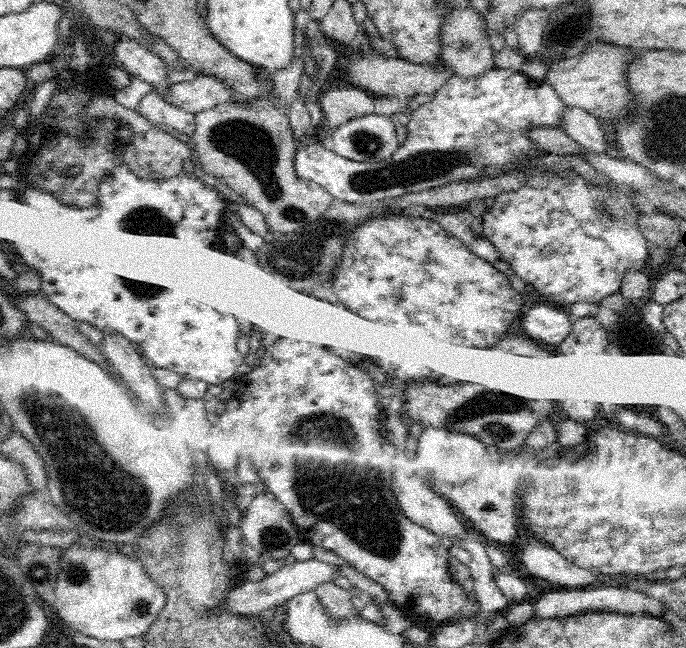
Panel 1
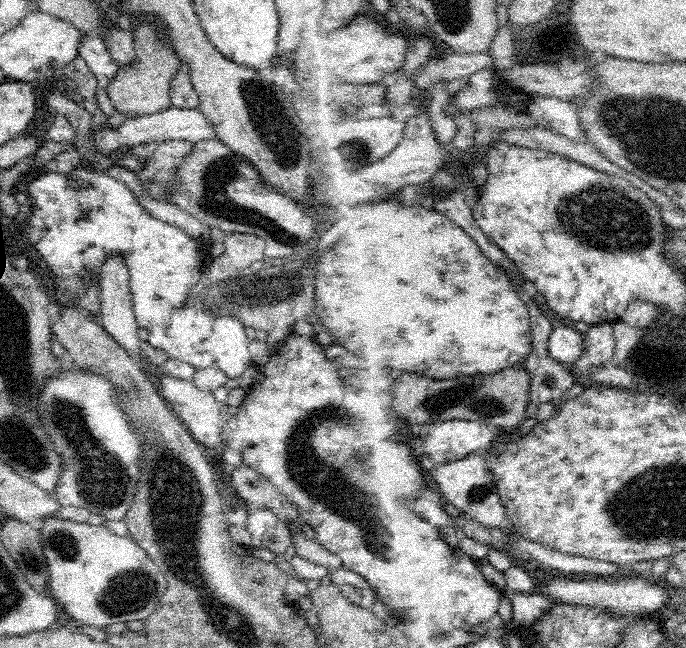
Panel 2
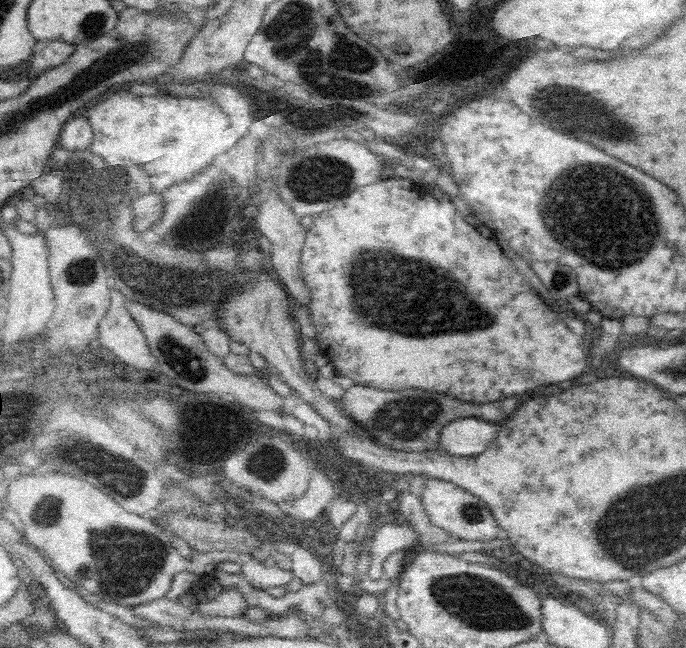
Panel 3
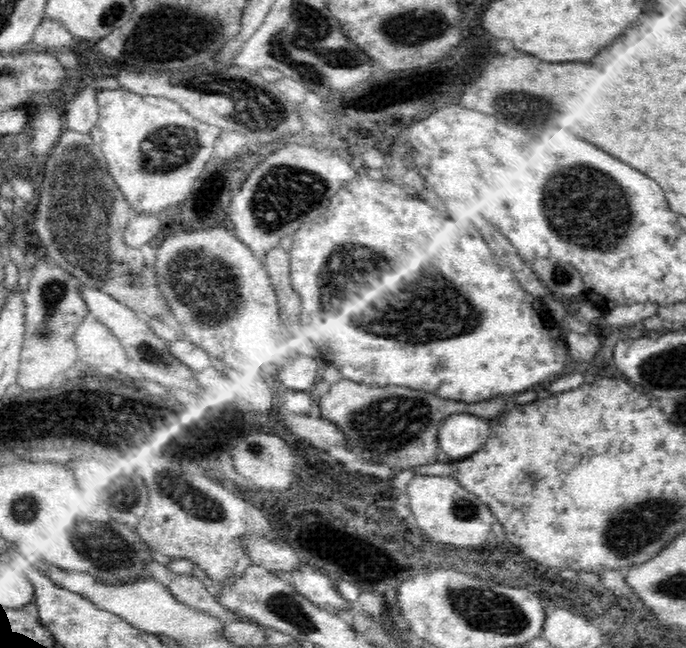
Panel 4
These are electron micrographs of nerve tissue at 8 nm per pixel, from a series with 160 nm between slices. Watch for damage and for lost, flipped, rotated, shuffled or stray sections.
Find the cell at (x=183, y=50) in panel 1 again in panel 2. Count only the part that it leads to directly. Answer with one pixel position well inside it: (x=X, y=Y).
(x=253, y=116)

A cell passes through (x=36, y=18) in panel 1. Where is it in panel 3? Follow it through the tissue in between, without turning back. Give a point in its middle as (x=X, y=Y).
(x=74, y=12)

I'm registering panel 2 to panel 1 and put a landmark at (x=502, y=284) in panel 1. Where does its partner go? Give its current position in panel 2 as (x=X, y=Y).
(x=505, y=291)

